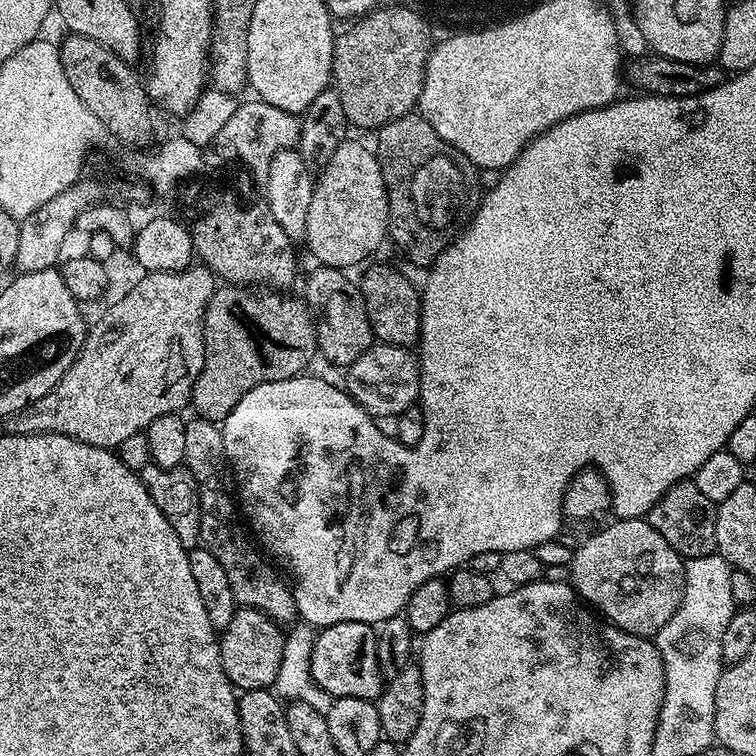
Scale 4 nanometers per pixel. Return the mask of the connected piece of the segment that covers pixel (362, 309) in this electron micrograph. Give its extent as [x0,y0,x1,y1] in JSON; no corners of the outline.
[303,266,374,366]

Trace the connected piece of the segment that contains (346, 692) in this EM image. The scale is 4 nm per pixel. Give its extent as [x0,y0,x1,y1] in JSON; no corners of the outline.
[310,622,386,701]

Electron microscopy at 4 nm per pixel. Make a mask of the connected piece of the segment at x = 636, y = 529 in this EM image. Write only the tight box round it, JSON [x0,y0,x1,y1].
[570,518,685,638]

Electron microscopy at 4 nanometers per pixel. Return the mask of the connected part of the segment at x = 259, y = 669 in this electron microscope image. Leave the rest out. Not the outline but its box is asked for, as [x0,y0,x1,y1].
[218,607,285,692]

